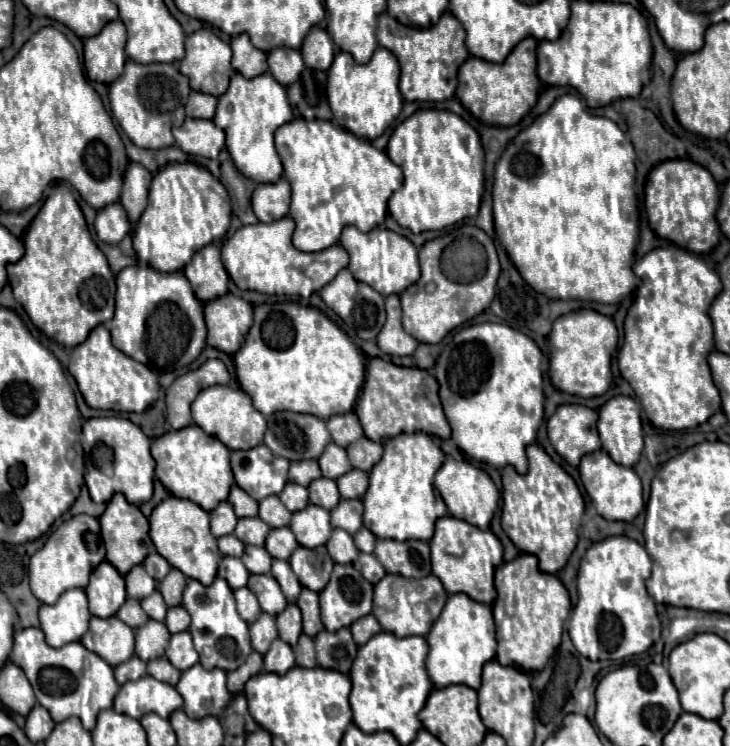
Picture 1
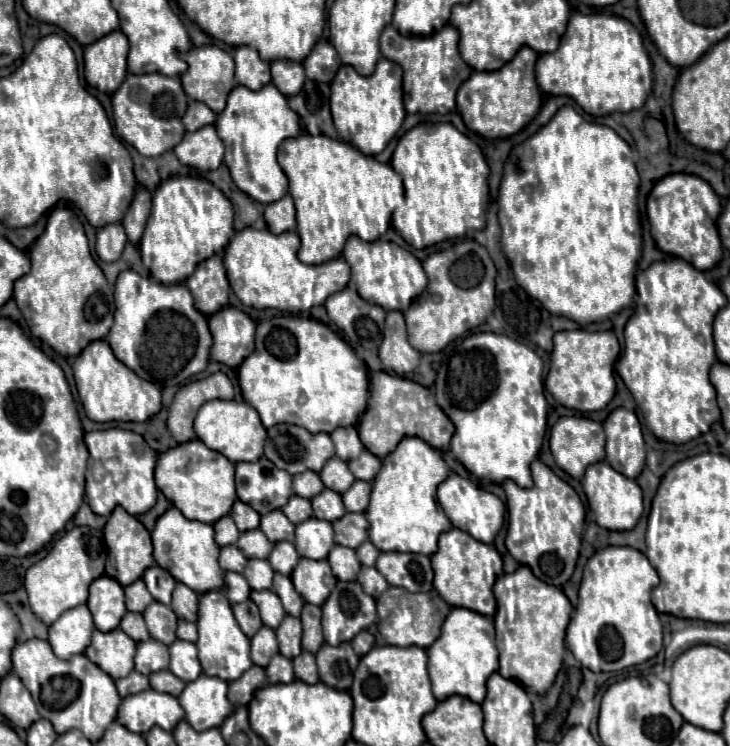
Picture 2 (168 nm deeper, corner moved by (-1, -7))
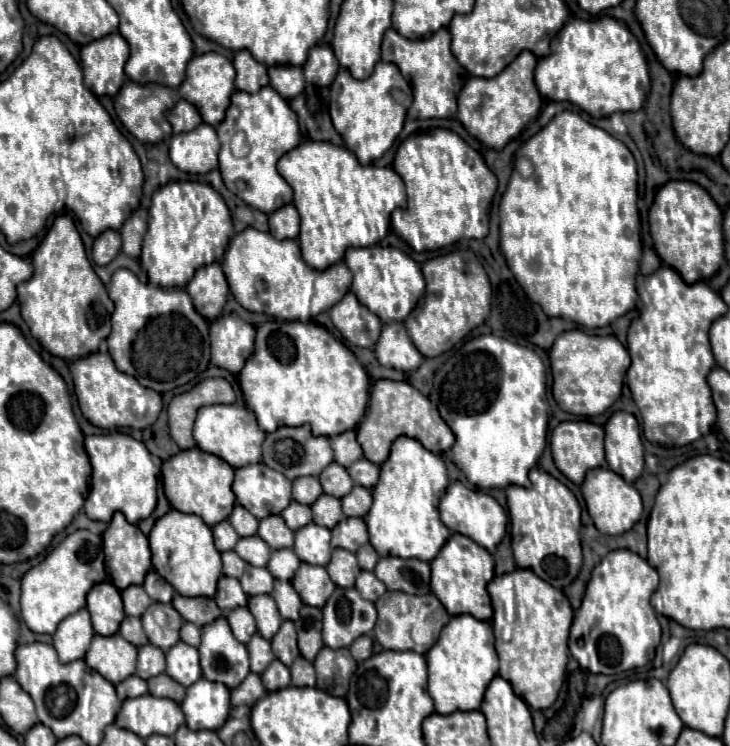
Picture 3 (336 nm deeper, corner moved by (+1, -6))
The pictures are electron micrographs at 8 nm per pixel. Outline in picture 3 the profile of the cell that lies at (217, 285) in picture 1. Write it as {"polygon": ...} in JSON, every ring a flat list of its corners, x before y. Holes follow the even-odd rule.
{"polygon":[[211,263,207,267,201,267,193,275,191,283,187,283,185,289,191,295,195,309,207,321,213,321,221,315,223,305,229,295,229,287,227,287,227,279,225,279,219,263]]}

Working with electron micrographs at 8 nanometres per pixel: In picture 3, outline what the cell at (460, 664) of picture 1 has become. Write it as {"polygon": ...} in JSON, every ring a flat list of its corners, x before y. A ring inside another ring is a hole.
{"polygon":[[455,615,443,627,437,643,425,653,429,669,429,695,435,701,437,713,479,709,489,681,497,675,499,659,493,645,491,623,471,615]]}

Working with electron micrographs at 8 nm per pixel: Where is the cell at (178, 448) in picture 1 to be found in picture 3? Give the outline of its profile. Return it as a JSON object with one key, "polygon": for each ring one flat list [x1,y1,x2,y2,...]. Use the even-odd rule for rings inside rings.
{"polygon":[[199,447,179,451,177,455,163,461,161,465,163,489,165,489,169,503,181,513,199,515,209,527,227,519,233,511,233,505,235,505,235,493,231,491,233,473,235,471,229,463,225,463,213,453,201,451]]}

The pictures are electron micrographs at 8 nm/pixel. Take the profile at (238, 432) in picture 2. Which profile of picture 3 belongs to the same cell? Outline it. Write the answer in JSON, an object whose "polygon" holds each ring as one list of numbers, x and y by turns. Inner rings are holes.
{"polygon":[[207,405,197,411,193,437,197,441,197,447,219,455,223,461,231,463,231,467,245,467,251,463,261,461,261,445,265,439,265,431,259,429,257,419,253,411,241,405]]}

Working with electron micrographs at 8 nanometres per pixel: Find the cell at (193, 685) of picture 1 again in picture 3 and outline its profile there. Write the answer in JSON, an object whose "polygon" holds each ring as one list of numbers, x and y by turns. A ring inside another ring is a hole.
{"polygon":[[199,679,187,687,187,695,181,703,187,727,199,729,219,729,229,717,229,689,223,683,211,683,209,679]]}

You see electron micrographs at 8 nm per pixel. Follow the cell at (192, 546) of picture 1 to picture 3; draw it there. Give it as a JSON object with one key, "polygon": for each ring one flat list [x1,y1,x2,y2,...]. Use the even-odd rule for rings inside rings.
{"polygon":[[171,509,167,515,155,521,149,533,149,547,153,557,153,567,163,575,177,593,185,597,213,597,217,589,217,579,221,577,221,555,215,551,211,527,203,523,197,515,187,515]]}

